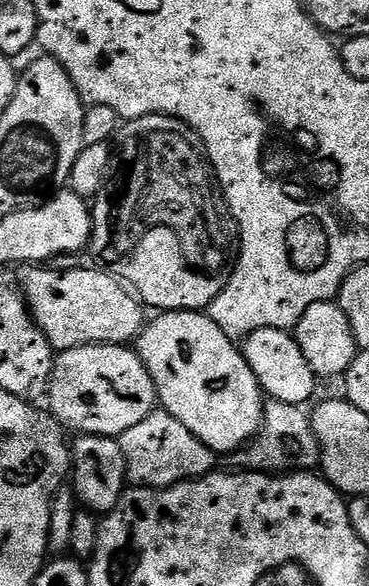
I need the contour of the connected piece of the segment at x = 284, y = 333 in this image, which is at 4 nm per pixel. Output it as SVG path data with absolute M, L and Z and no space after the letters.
M272 327L257 329L245 337L241 351L248 367L252 367L256 375L258 386L267 398L300 406L305 406L306 401L315 400L314 392L317 391L320 381L314 376L308 359L304 359L304 351L300 351L300 343L295 339L293 332Z

